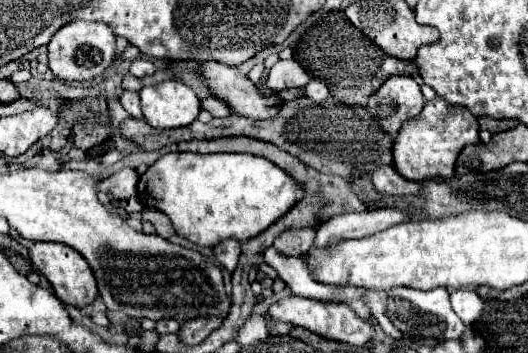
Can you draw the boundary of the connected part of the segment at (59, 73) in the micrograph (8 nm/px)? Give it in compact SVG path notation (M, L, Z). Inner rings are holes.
M75 20L69 22L67 26L61 26L53 34L47 48L49 48L49 68L59 80L83 82L95 76L103 76L105 70L111 66L115 52L115 34L103 22Z

